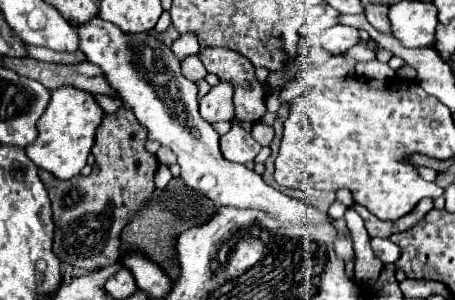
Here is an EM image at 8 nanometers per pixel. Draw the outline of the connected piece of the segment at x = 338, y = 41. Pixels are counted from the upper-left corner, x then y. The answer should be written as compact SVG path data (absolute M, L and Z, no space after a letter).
M333 26L333 28L327 28L323 34L321 34L321 44L327 52L331 54L341 54L345 50L349 50L351 46L355 46L359 40L359 32L357 28L351 28L351 26Z

